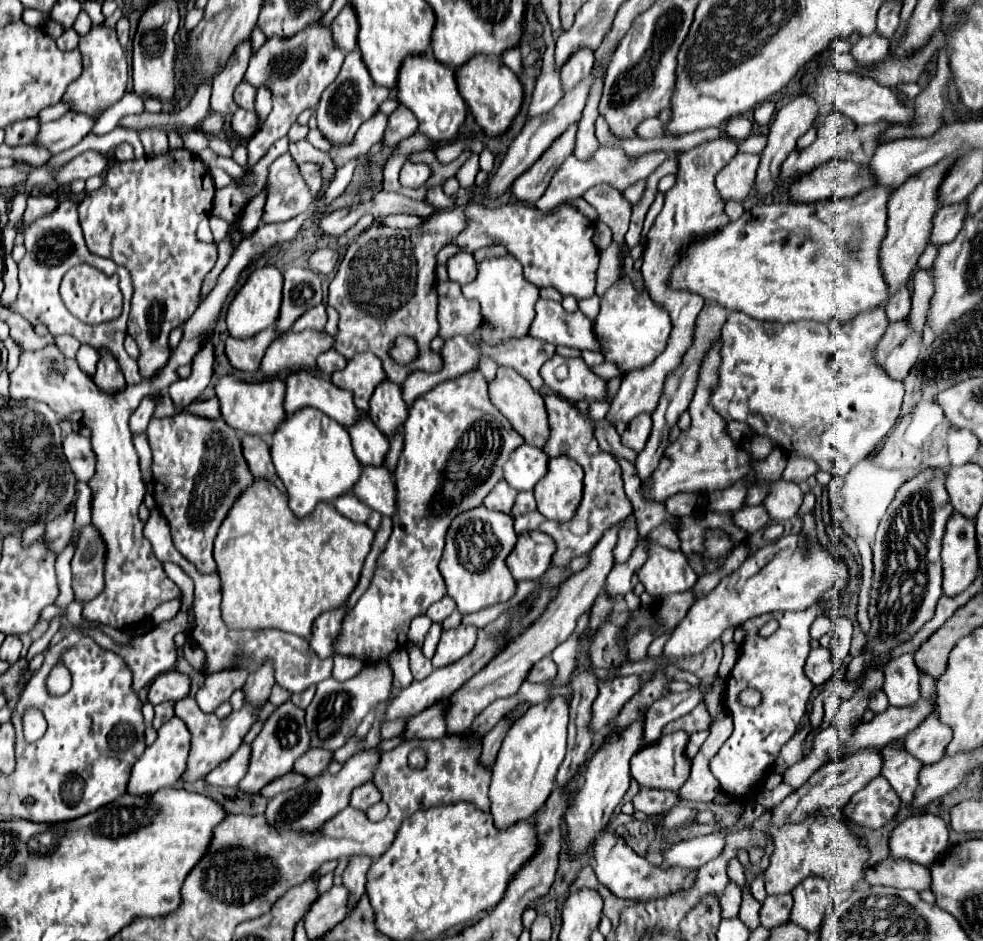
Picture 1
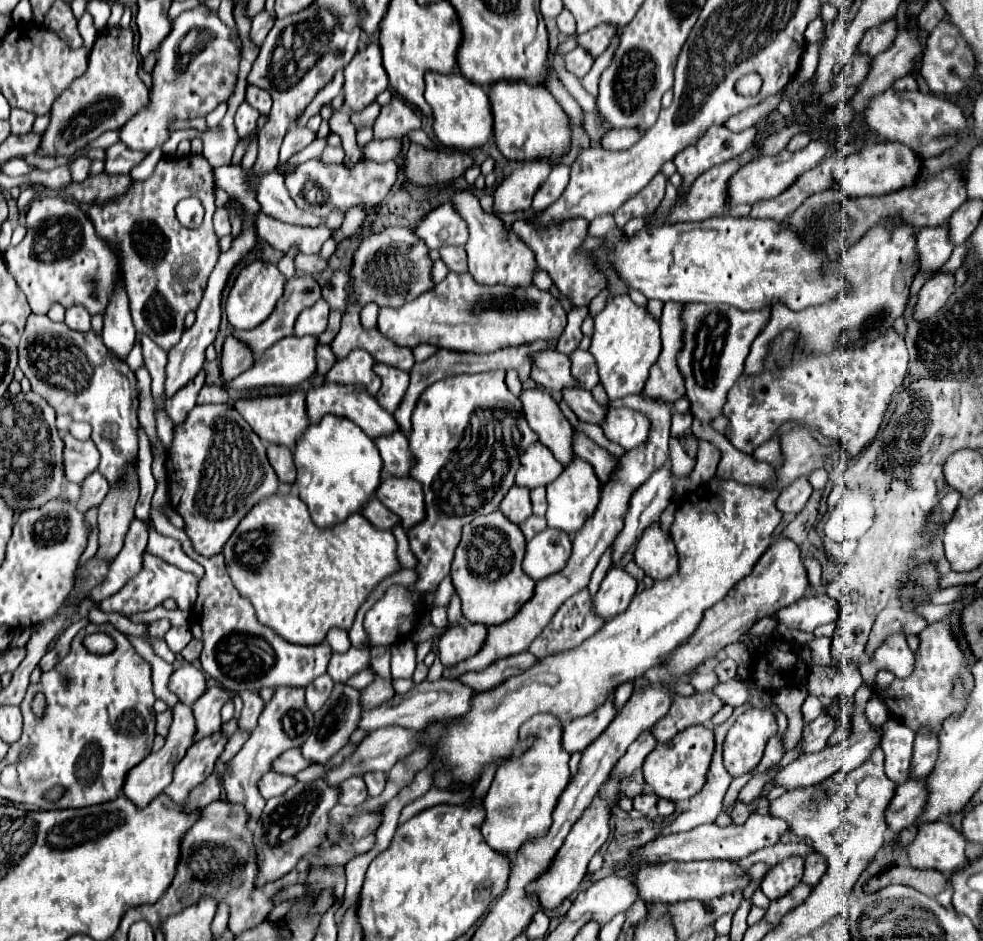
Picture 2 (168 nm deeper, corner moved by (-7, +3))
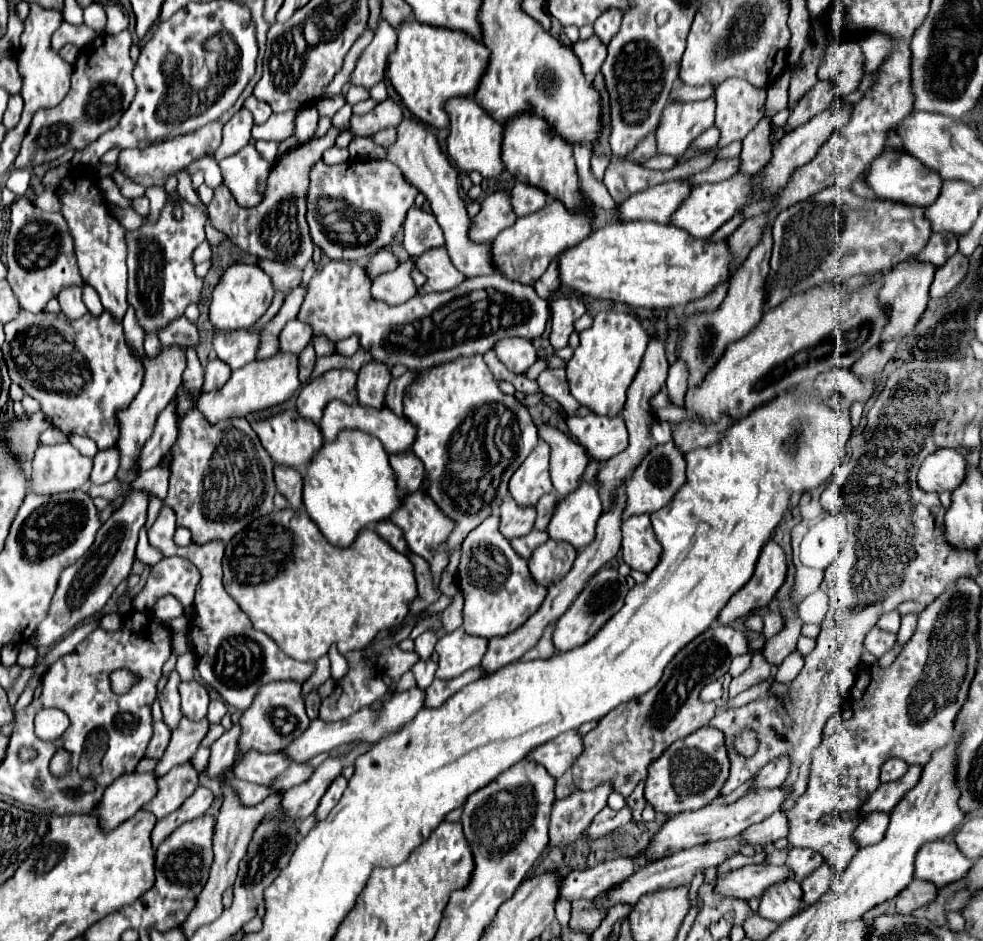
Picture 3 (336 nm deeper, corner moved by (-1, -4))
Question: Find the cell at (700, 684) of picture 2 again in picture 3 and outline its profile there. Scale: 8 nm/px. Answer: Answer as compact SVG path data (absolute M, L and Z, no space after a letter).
M716 680L716 682L710 682L708 686L702 688L700 692L700 700L702 702L712 702L712 700L720 700L722 698L722 682Z

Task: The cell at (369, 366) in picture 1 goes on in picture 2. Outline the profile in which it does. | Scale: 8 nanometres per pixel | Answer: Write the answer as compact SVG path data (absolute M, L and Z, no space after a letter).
M356 349L348 357L334 363L334 367L324 377L324 383L360 383L370 395L376 395L380 389L380 379L372 367L374 359L366 351Z

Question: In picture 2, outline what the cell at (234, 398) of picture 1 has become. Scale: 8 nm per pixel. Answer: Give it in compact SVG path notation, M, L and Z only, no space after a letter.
M302 391L290 393L290 395L280 395L280 397L266 397L266 399L250 399L250 401L236 401L234 407L236 411L248 421L248 425L260 435L264 443L274 443L274 445L284 445L284 447L294 447L298 437L306 431L310 425L306 417L306 395Z

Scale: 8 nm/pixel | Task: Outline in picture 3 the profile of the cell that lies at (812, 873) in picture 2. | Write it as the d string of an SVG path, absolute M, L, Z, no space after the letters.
M790 848L786 858L786 864L794 872L796 880L804 880L806 876L810 876L816 868L820 868L822 862L824 858L818 852L808 848Z

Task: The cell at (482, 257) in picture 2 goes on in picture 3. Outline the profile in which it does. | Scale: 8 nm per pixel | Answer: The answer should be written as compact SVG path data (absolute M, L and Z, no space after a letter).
M408 118L402 120L402 124L396 128L398 130L398 140L388 148L388 160L394 162L402 174L408 178L412 186L422 192L440 224L446 236L446 248L452 264L466 276L484 276L484 274L498 274L496 264L492 264L492 254L490 254L490 242L474 242L470 234L470 224L472 218L466 210L466 204L460 196L460 184L458 184L458 172L456 168L448 162L448 158L440 152L440 146L436 142L436 136L428 132L428 128L420 122L412 122Z

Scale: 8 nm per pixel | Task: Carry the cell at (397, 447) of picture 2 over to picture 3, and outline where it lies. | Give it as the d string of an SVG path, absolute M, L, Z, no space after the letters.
M398 452L390 456L390 466L396 474L396 488L402 496L416 492L424 480L424 464L414 456L414 452Z

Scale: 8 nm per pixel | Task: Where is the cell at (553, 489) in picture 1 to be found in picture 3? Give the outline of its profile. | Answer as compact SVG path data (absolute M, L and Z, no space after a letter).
M580 480L580 486L574 492L556 500L546 532L550 538L570 542L580 550L594 540L600 514L602 502L596 488L586 480Z

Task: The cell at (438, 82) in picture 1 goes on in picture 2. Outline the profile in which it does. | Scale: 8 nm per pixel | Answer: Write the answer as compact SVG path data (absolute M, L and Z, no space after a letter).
M426 73L424 99L434 109L434 133L442 145L470 153L474 149L484 147L494 135L494 117L488 101L488 89L466 81L462 73Z

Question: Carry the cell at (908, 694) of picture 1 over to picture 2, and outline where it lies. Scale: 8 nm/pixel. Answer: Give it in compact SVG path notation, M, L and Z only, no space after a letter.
M902 633L890 635L874 653L874 661L866 662L859 668L865 684L870 685L881 669L892 671L896 677L910 677L914 671L914 653L910 651Z

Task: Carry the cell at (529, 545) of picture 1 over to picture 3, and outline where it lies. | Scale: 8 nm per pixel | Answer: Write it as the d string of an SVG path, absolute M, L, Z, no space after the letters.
M548 538L532 552L528 568L532 578L548 588L558 582L568 568L572 568L572 560L576 560L576 548L572 544Z

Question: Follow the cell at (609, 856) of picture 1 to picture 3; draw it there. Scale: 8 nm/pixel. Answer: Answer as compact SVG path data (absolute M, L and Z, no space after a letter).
M752 864L752 866L742 866L738 870L730 870L718 876L716 882L712 884L712 890L726 898L750 900L750 898L760 898L768 886L780 880L786 880L790 876L792 872L788 872L786 866Z

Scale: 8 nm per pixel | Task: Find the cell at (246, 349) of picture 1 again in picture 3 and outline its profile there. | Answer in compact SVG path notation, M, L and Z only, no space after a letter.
M220 358L216 360L210 360L208 362L208 368L206 368L206 374L204 374L204 386L202 386L202 392L210 392L212 388L222 388L230 376L230 368L226 362L222 362Z

